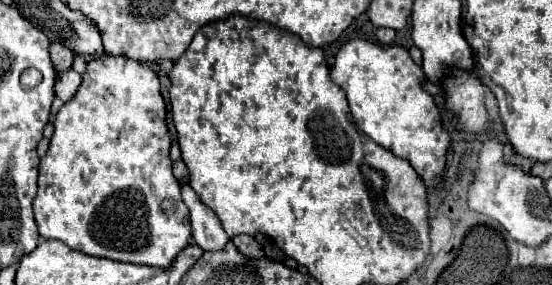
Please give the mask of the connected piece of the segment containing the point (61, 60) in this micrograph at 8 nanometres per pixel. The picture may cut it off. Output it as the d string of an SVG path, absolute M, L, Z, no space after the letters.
M50 43L50 57L52 57L56 71L66 71L72 67L74 53L68 47L64 47L62 43Z

